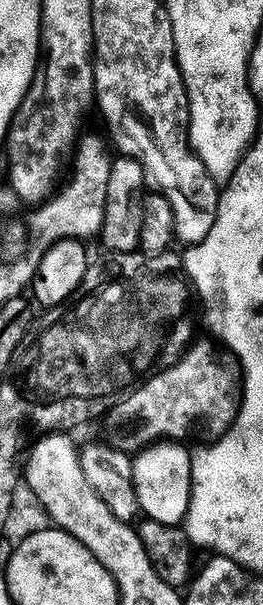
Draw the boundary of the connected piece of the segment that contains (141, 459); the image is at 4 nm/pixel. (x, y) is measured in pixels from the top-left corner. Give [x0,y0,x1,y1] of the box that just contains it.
[131,441,192,525]

